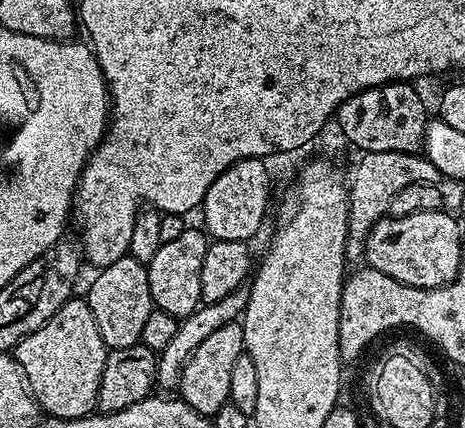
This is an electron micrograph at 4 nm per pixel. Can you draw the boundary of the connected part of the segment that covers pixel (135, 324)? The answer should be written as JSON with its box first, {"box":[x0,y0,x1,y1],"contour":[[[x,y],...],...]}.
{"box":[87,254,155,349],"contour":[[[127,254],[119,258],[119,262],[111,262],[111,266],[100,269],[96,275],[89,284],[87,299],[106,349],[135,346],[141,339],[147,318],[155,311],[148,267]]]}

